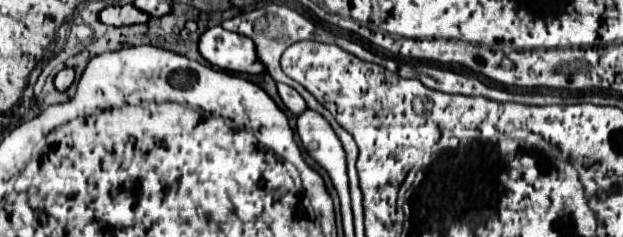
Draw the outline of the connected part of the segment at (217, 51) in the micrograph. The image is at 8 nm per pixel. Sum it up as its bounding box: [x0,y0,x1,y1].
[199,26,265,74]

